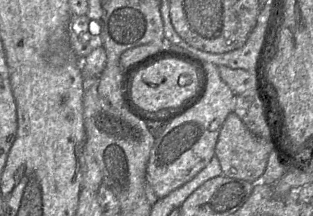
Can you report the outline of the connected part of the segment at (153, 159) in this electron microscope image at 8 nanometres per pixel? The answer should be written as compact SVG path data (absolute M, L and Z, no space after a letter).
M203 63L207 87L203 97L167 124L156 137L146 168L146 181L157 197L163 198L192 180L215 156L215 147L223 123L235 110L235 94L221 79L218 66Z

